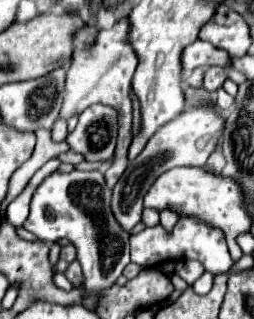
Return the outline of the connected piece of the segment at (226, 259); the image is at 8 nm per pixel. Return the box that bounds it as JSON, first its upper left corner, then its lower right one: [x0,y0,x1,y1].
[130,215,234,275]

